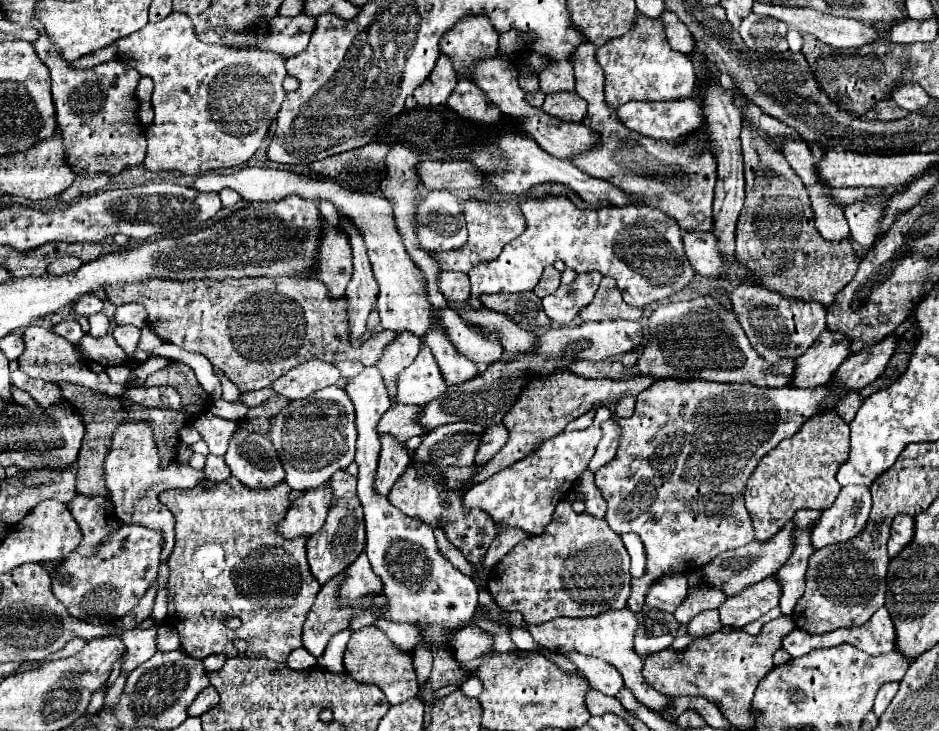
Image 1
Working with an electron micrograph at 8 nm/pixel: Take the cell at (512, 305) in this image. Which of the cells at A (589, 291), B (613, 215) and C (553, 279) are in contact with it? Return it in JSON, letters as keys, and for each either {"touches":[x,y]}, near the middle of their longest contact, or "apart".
{"A":{"touches":[545,312]},"B":{"touches":[505,293]},"C":{"touches":[536,295]}}

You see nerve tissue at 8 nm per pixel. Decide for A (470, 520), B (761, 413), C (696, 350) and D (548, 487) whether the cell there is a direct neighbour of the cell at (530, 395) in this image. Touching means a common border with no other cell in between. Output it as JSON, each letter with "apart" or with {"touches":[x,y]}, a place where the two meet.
{"A":{"touches":[472,477]},"B":{"touches":[646,388]},"C":{"touches":[609,378]},"D":{"touches":[516,462]}}

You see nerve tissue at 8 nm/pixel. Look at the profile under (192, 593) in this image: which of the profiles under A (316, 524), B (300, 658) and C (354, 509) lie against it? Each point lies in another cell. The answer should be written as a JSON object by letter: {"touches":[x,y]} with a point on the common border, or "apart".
{"A":{"touches":[282,520]},"B":{"touches":[290,652]},"C":{"touches":[308,563]}}

